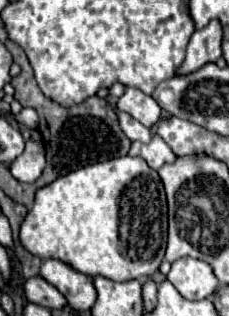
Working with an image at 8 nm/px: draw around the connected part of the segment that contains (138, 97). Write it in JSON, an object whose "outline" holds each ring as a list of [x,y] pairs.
{"outline":[[[126,88],[124,94],[118,98],[118,110],[128,112],[132,118],[142,122],[146,128],[154,126],[160,120],[160,106],[154,102],[152,96],[136,88]]]}

